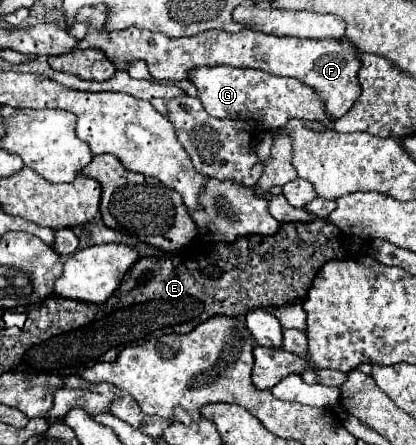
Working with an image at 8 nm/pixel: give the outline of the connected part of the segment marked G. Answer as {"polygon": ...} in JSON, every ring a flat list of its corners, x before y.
{"polygon":[[200,66,190,70,188,80,198,88,198,98,206,108,206,112,216,118,254,120,264,124,266,130,282,128,288,122,288,118,318,120,322,124,334,122,334,116,326,114,318,92,296,78,280,78,262,70,248,70,248,68]]}

